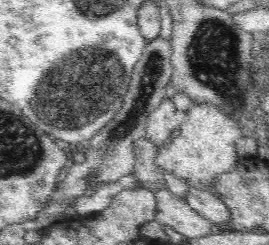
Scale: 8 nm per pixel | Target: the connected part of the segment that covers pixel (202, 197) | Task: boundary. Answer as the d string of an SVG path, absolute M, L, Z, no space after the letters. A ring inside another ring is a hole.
M190 188L184 194L184 198L194 211L214 225L228 222L232 218L232 214L224 205L223 200L209 191Z

